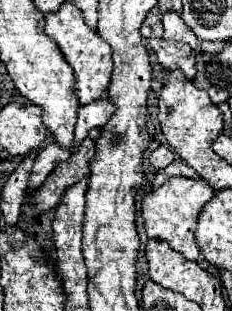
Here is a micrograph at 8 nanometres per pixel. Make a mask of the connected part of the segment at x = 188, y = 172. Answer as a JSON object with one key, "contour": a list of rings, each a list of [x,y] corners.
{"contour":[[[176,159],[176,161],[172,161],[168,167],[164,167],[162,171],[156,173],[156,179],[154,179],[154,183],[152,183],[152,189],[158,189],[166,179],[170,179],[172,176],[184,176],[196,179],[198,174],[193,169],[190,169],[182,159]]]}

